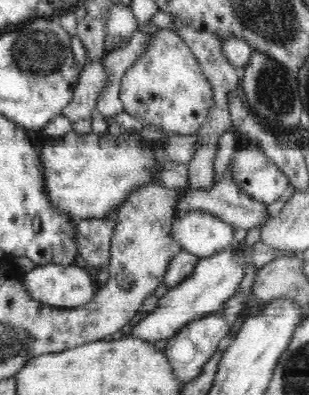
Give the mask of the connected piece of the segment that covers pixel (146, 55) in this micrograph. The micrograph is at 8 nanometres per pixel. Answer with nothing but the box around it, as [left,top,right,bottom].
[118,29,214,137]

